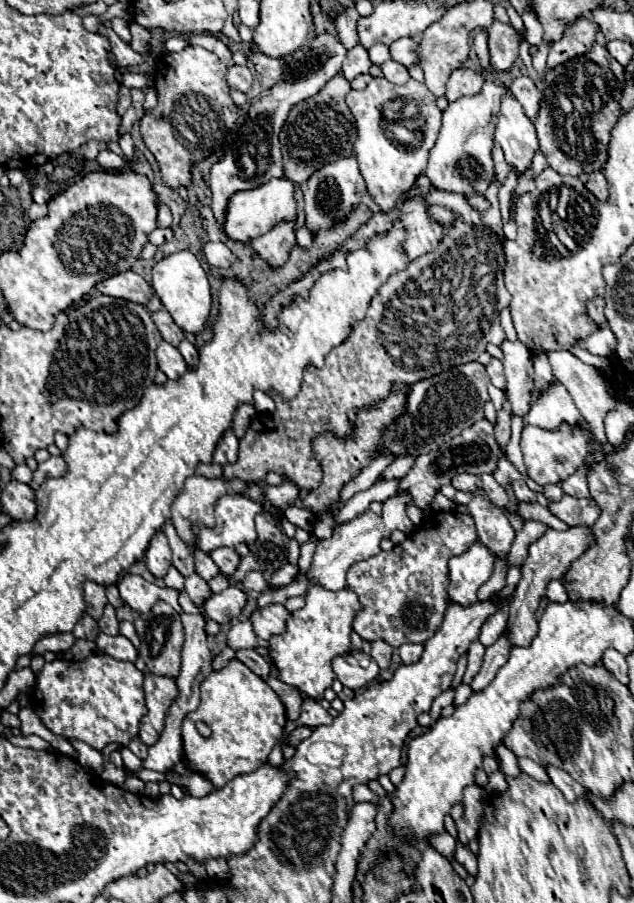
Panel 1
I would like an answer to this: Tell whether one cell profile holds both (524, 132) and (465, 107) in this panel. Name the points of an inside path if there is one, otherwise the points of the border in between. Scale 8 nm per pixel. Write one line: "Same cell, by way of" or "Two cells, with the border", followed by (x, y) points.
Two cells, with the border (495, 143), (495, 131), (498, 123), (499, 107), (501, 107), (501, 99), (506, 95)

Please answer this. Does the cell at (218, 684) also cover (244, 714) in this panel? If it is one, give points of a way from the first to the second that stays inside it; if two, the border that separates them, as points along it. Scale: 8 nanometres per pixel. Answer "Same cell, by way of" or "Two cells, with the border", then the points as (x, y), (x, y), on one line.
Same cell, by way of (232, 700)

